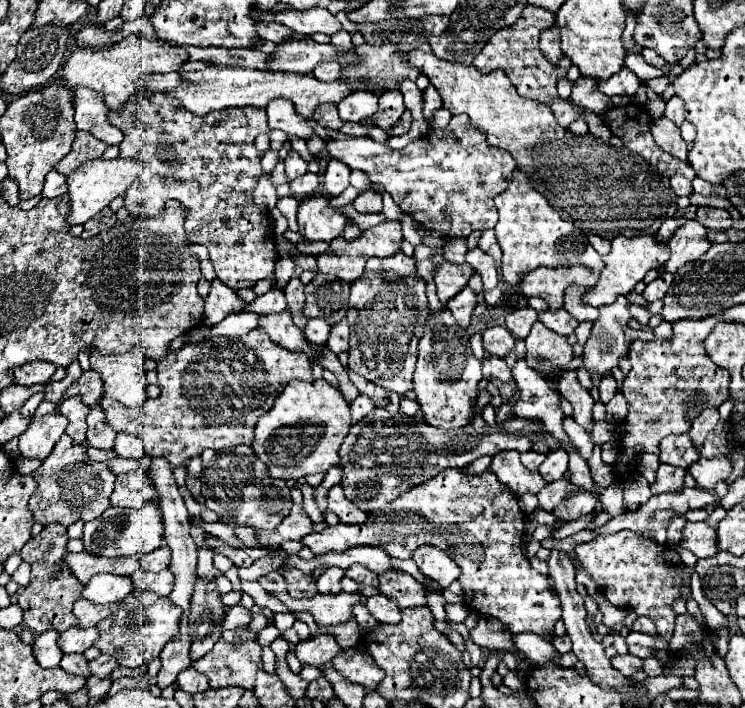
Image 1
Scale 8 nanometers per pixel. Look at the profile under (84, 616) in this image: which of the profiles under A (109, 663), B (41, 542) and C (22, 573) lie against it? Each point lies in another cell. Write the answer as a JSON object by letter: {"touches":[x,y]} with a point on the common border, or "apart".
{"A":"apart","B":{"touches":[74,613]},"C":"apart"}

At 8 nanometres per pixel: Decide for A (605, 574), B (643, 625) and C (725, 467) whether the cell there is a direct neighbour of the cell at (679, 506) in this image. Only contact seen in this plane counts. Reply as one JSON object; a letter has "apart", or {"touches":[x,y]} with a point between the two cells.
{"A":{"touches":[634,532]},"B":"apart","C":{"touches":[704,487]}}

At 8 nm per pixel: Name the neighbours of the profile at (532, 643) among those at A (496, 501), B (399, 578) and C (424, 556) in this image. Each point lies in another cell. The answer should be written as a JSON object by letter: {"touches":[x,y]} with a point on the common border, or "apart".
{"A":{"touches":[535,633]},"B":"apart","C":"apart"}

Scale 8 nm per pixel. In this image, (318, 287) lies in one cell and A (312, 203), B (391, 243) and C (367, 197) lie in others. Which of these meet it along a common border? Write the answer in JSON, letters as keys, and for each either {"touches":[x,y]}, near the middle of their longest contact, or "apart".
{"A":"apart","B":{"touches":[335,276]},"C":"apart"}

